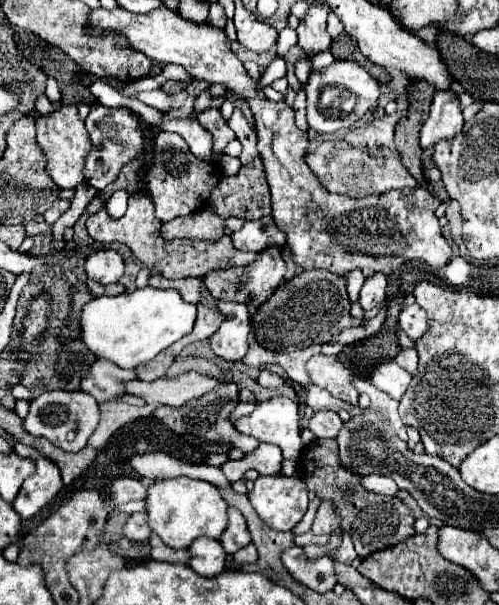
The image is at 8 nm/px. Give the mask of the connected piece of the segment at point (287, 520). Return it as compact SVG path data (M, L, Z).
M258 477L248 499L260 519L274 531L290 531L308 509L308 491L298 477Z

